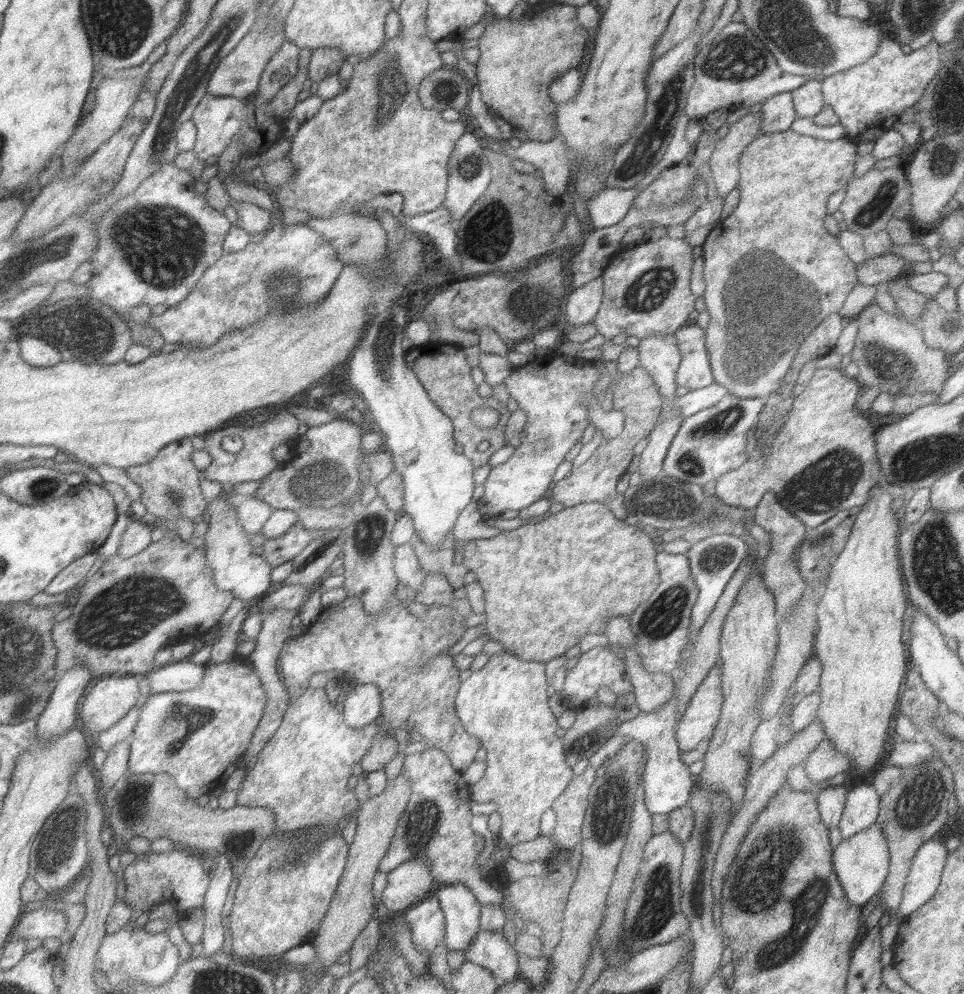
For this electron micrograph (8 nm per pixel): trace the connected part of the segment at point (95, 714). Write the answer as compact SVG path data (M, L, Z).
M111 676L101 680L87 696L79 722L93 736L107 732L121 722L141 698L139 676Z

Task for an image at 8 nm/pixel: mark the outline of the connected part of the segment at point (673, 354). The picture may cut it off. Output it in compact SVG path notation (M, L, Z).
M655 334L637 346L641 366L655 378L657 390L663 396L663 406L671 406L675 396L675 376L681 364L681 356L677 350L675 336L667 334Z

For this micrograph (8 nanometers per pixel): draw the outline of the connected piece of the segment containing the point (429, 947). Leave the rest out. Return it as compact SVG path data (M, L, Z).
M429 896L425 902L411 908L409 914L405 914L405 922L413 930L411 938L417 950L429 956L447 942L447 914L441 910L437 896Z

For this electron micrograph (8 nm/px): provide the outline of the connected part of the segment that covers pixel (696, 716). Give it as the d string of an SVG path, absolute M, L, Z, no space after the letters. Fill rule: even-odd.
M713 668L703 682L697 686L695 696L685 708L685 714L679 720L679 750L689 752L697 748L699 742L709 742L715 734L715 726L721 718L723 706L723 688L721 688L723 672Z

